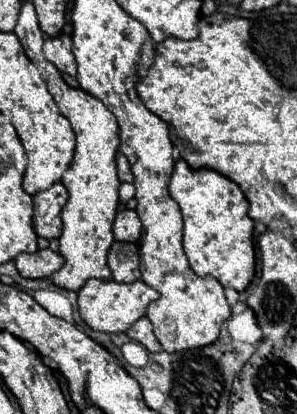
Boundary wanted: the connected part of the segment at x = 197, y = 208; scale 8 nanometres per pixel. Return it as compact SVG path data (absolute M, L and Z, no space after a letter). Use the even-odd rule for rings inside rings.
M178 160L178 162L176 162L176 168L174 168L174 174L172 174L172 178L170 178L170 184L168 184L168 192L170 192L170 196L180 204L180 210L182 210L182 216L184 216L184 240L182 240L182 244L184 244L184 252L186 252L186 256L188 256L188 260L190 260L192 270L194 270L196 274L200 274L200 276L208 276L208 274L212 274L212 278L216 278L224 288L234 288L236 292L242 292L242 290L250 284L250 280L254 278L256 254L254 254L254 244L252 244L254 220L248 218L248 202L246 202L242 190L238 188L238 184L230 182L226 176L222 176L222 174L216 172L216 170L210 170L210 168L194 168L194 166L190 166L188 162Z

